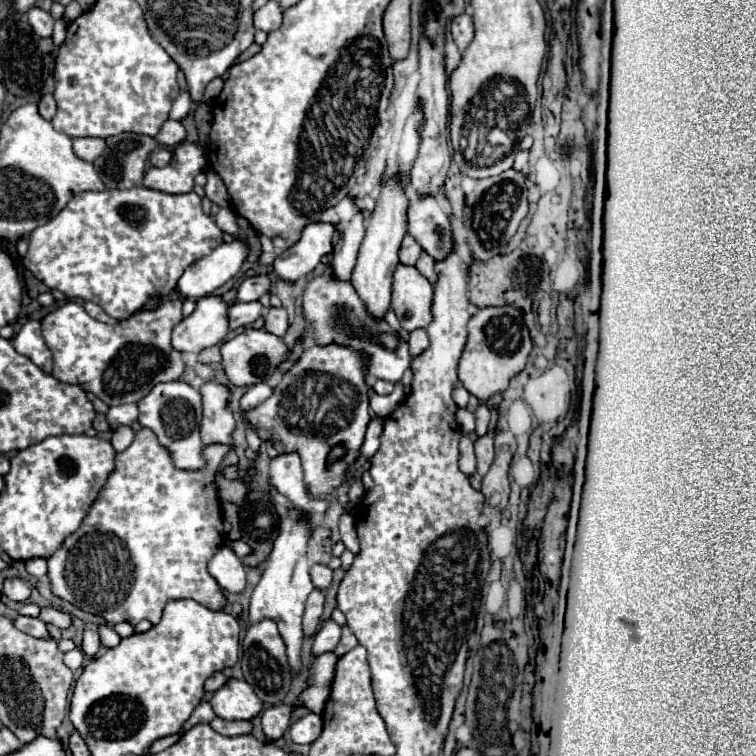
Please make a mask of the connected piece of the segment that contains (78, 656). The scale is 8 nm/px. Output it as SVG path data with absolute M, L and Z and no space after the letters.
M70 650L65 652L64 654L64 662L71 668L71 670L77 670L77 668L81 668L81 664L83 664L83 652L81 650Z

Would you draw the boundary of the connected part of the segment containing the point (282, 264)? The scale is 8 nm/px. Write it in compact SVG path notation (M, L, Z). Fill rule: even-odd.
M309 224L303 230L301 240L275 258L273 272L285 282L297 282L303 276L309 276L321 258L333 250L333 228L333 224Z

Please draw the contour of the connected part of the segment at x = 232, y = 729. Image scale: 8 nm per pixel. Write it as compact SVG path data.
M215 718L209 726L211 726L215 732L223 734L223 736L241 736L241 734L249 734L249 732L251 732L251 722L247 722L247 720L227 722L227 720L223 720L223 718Z

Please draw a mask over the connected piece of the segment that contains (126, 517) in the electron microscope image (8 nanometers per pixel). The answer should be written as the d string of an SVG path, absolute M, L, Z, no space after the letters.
M141 428L135 434L133 444L117 454L115 468L81 526L67 536L61 548L47 560L51 592L83 612L101 616L111 624L129 622L135 626L141 620L157 624L167 600L171 598L191 598L209 610L223 610L227 600L217 580L207 572L207 562L225 542L215 472L231 448L233 444L203 446L201 456L205 456L205 468L197 472L177 470L171 462L169 450L161 448L157 442L155 432Z

